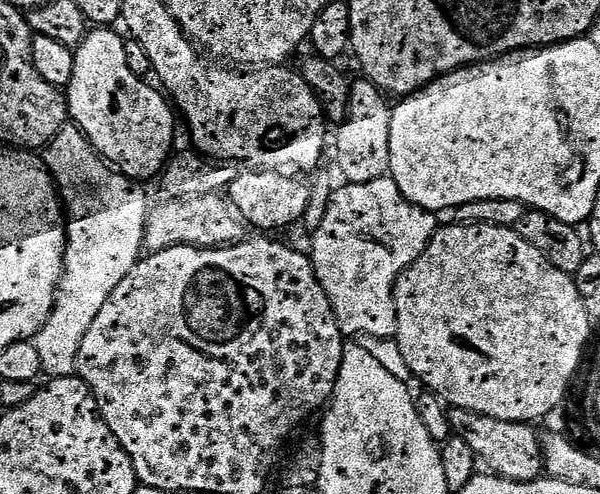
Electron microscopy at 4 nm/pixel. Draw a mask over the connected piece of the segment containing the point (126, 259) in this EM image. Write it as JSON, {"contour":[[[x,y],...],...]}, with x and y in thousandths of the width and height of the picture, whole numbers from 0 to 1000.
{"contour":[[[122,249],[105,253],[103,263],[77,296],[73,332],[100,385],[100,399],[115,439],[115,445],[108,449],[112,470],[110,532],[103,555],[103,573],[90,630],[60,684],[72,757],[78,765],[88,767],[125,761],[133,694],[140,686],[147,662],[153,662],[153,646],[160,646],[160,638],[167,638],[167,621],[173,621],[180,597],[187,597],[187,589],[193,589],[193,581],[200,581],[203,567],[223,547],[225,536],[238,518],[247,413],[243,415],[242,395],[233,385],[223,383],[225,368],[192,346],[178,328],[172,326],[162,306],[150,296],[147,279]]]}

